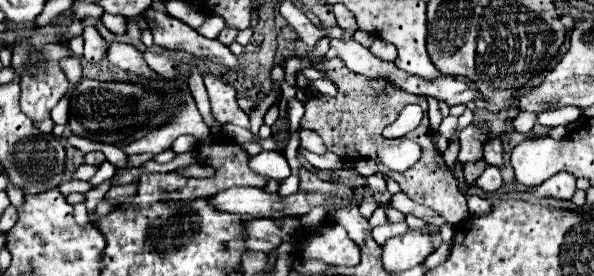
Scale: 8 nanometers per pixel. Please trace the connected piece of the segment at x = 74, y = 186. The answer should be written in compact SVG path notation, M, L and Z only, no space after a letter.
M69 180L69 182L63 182L61 186L61 192L67 196L71 192L79 192L79 194L85 194L87 190L91 190L89 182L81 182L81 180Z

